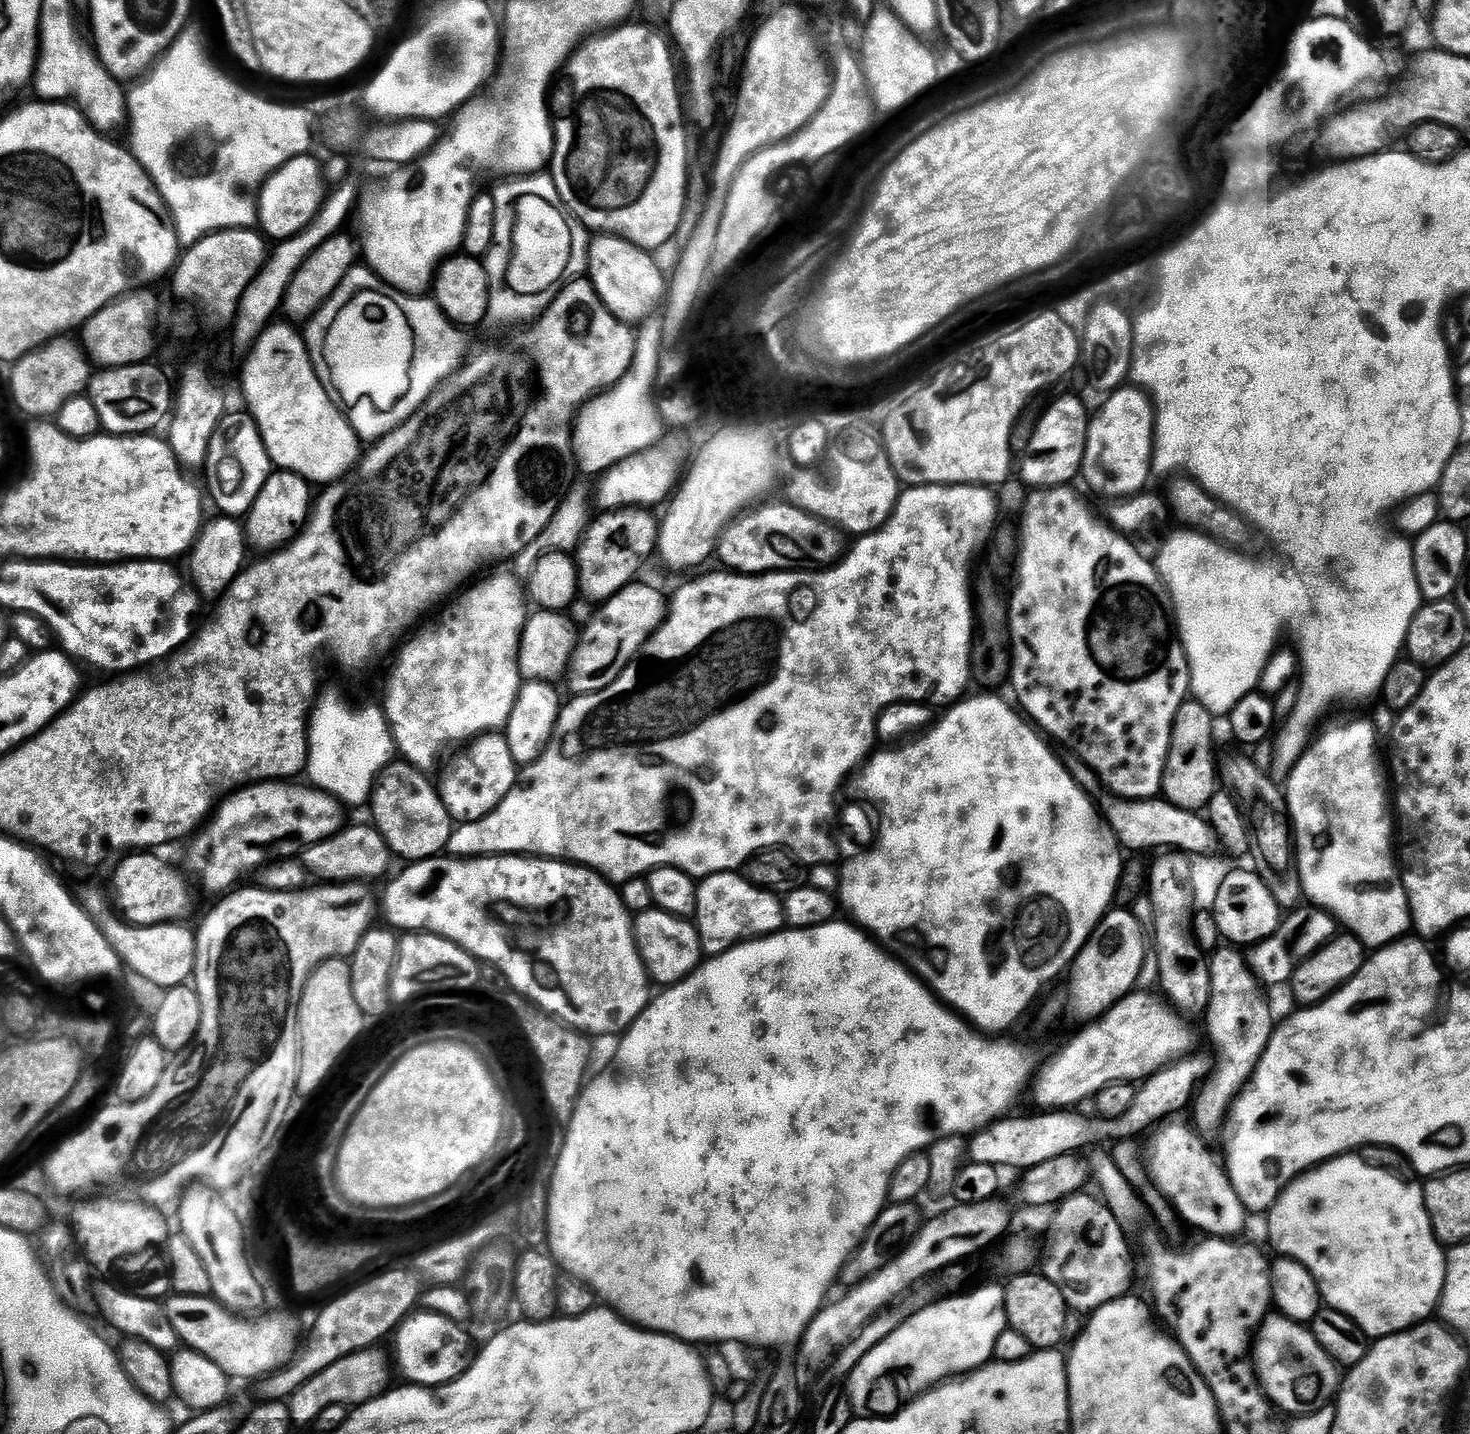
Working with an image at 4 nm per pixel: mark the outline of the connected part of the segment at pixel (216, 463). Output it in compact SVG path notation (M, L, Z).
M243 411L234 412L227 413L215 428L204 471L210 494L218 508L216 510L223 515L238 518L247 515L252 508L262 486L271 476L274 465L264 443L261 442L260 432L251 415Z

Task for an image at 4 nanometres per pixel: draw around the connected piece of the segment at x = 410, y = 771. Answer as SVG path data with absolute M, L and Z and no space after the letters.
M394 760L377 780L370 801L374 826L386 838L393 855L402 856L406 862L429 860L441 855L456 827L437 787L432 786L429 780L425 773L409 762Z

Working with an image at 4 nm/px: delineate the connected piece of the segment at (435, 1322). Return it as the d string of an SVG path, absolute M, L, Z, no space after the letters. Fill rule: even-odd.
M427 1310L417 1311L399 1324L396 1338L396 1364L412 1386L435 1388L457 1380L468 1369L474 1347L459 1323L446 1316Z

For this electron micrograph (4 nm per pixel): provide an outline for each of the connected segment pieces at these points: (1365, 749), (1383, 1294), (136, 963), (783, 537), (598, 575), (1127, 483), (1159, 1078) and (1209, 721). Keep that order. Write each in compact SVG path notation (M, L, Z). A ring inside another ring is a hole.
M1366 718L1322 732L1315 737L1311 746L1304 749L1302 758L1292 767L1286 781L1287 815L1294 833L1294 864L1301 878L1304 896L1312 899L1309 901L1315 907L1331 912L1343 927L1344 924L1348 927L1345 929L1351 935L1362 941L1365 949L1384 948L1407 937L1413 923L1404 878L1394 851L1390 784L1386 779L1385 765L1384 768L1380 765L1380 752L1376 749L1376 727L1371 719Z
M1363 1155L1335 1156L1333 1160L1328 1160L1316 1168L1312 1168L1309 1172L1298 1177L1293 1184L1286 1186L1286 1190L1276 1200L1274 1207L1269 1208L1266 1213L1268 1236L1272 1239L1273 1246L1280 1251L1279 1255L1281 1257L1298 1262L1302 1266L1306 1266L1306 1270L1310 1270L1310 1274L1318 1282L1320 1299L1327 1307L1346 1314L1369 1338L1393 1336L1399 1332L1404 1332L1407 1328L1413 1328L1415 1324L1424 1323L1437 1311L1440 1295L1444 1293L1448 1257L1445 1245L1441 1244L1440 1239L1436 1237L1432 1229L1432 1219L1426 1210L1423 1187L1419 1183L1407 1184L1406 1181L1399 1180L1394 1173L1387 1172L1384 1168L1375 1168L1374 1165L1367 1164L1360 1156Z
M111 915L102 920L102 931L129 971L141 974L163 990L183 987L193 977L196 969L196 935L193 929L182 926L180 922L142 928Z
M787 502L768 504L757 512L745 511L736 516L731 524L724 529L718 541L718 560L725 569L736 574L767 574L781 570L792 570L797 566L831 566L841 559L841 533L833 525L812 516L800 508Z
M643 507L620 508L616 511L605 511L603 514L597 515L597 520L595 517L595 519L593 519L591 523L589 523L584 533L584 538L583 540L581 540L579 548L577 548L574 553L576 569L578 570L578 578L580 579L579 595L583 597L585 601L603 602L610 599L614 594L618 594L620 591L622 591L622 589L625 588L626 585L633 583L633 581L635 581L637 577L639 577L636 575L639 574L640 567L642 567L643 564L651 558L651 556L653 559L654 553L658 548L658 520L657 517L654 518L651 516L651 514L653 514L651 511L645 510Z
M1122 386L1111 393L1102 408L1091 417L1088 426L1087 446L1084 451L1081 475L1087 484L1111 499L1123 499L1137 495L1147 487L1147 480L1152 476L1152 449L1155 439L1155 409L1151 399L1143 389L1135 386Z
M1193 1051L1187 1056L1182 1056L1178 1060L1172 1061L1166 1067L1155 1072L1152 1076L1147 1077L1137 1087L1136 1097L1130 1110L1126 1110L1126 1114L1122 1118L1114 1118L1113 1120L1106 1120L1103 1118L1096 1118L1093 1122L1090 1117L1083 1116L1080 1110L1046 1110L1040 1116L1016 1116L1013 1120L1009 1118L1001 1118L986 1128L981 1128L979 1132L975 1133L967 1141L966 1156L973 1164L981 1164L982 1166L994 1166L1001 1170L1007 1168L1020 1168L1019 1170L1027 1170L1032 1167L1040 1166L1044 1162L1050 1162L1059 1156L1071 1155L1076 1152L1076 1149L1083 1148L1088 1150L1097 1143L1106 1142L1102 1140L1132 1140L1135 1136L1143 1137L1150 1129L1159 1125L1161 1122L1167 1121L1175 1112L1180 1112L1184 1107L1186 1109L1193 1103L1194 1097L1200 1091L1202 1085L1212 1075L1214 1071L1214 1060L1211 1060L1204 1052Z
M1195 698L1185 700L1174 718L1168 770L1164 774L1163 799L1182 810L1203 813L1218 795L1216 788L1217 717Z

